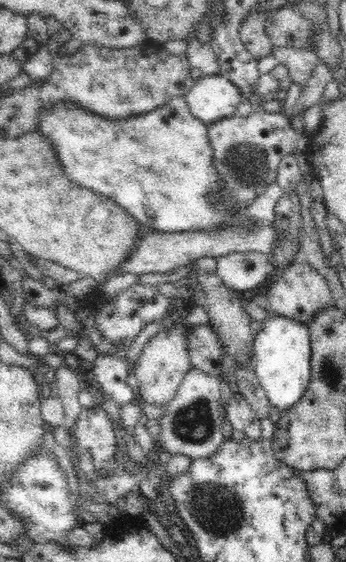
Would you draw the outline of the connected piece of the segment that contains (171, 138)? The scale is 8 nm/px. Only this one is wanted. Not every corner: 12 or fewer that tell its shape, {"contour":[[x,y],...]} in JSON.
{"contour":[[175,96],[38,113],[73,183],[159,232],[253,228]]}

